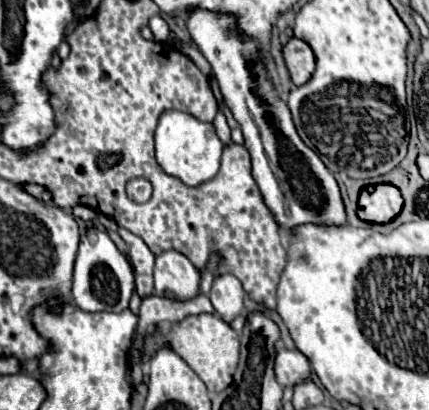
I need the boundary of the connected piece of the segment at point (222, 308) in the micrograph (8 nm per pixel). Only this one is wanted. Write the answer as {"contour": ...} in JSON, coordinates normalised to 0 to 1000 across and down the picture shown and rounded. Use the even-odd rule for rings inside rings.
{"contour":[[[517,671],[499,680],[494,710],[490,710],[490,734],[503,763],[536,788],[564,763],[564,729],[569,729],[569,705],[564,690],[545,671]]]}

